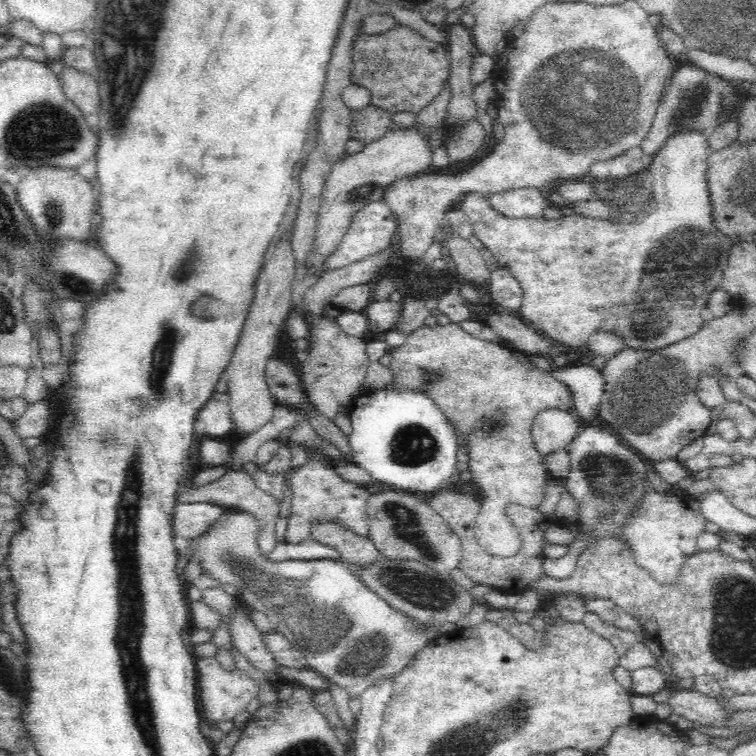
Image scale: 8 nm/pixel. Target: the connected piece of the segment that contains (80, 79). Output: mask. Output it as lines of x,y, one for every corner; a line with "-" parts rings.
66,68
60,76
64,94
84,112
84,116
100,114
100,92
98,92
98,80
94,74
80,72
76,68

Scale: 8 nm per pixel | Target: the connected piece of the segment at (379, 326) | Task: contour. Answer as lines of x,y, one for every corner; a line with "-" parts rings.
372,300
366,308
364,314
368,316
368,328
372,334
378,332
388,332
394,330
402,316
402,302
392,302
392,300

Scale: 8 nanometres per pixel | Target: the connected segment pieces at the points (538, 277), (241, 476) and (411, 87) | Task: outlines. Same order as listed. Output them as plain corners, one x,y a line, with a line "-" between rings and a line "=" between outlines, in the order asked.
686,130
668,138
666,146
658,150
654,162
648,166
654,196
652,210
634,224
584,216
562,216
558,220
506,218
490,206
486,196
476,192
466,194
456,208
464,212
474,228
474,236
482,240
498,264
514,274
524,292
520,318
544,338
562,346
584,346
594,332
608,330
622,336
624,348
656,352
702,330
708,298
720,288
724,270
728,268
734,244
712,222
712,202
706,184
710,154
708,134
698,130
=
228,470
228,472
226,472
220,480
216,480
216,482
204,484
204,486
200,486
200,488
192,488
192,490
188,490
188,492
178,492
178,502
184,502
184,504
210,502
210,504
222,506
224,510
242,510
242,512
248,512
248,514
252,514
252,516
258,520
258,524
260,524
260,532
258,532
258,536
256,536
260,554
270,556
270,554
274,552
276,544
278,544
278,542
276,542
276,524
278,524
278,518
280,518
280,516
278,516
280,506
278,506
278,502
276,502
272,496
264,494
264,492
256,486
254,478
252,478
250,474
246,474
246,470
242,470
242,472
=
396,24
384,34
360,34
352,42
350,82
372,92
372,104
392,114
422,112
442,92
450,76
450,58
446,44
432,42
410,26

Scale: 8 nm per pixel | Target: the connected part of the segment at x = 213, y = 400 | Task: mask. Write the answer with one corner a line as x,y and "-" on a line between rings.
214,392
206,406
198,412
198,420
206,426
208,438
234,440
234,424
230,418
230,396

